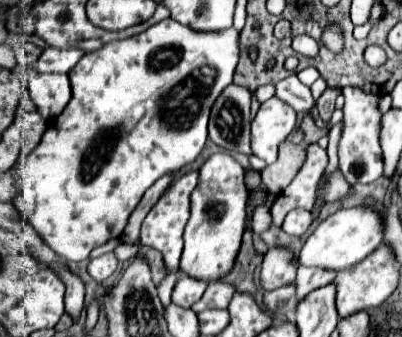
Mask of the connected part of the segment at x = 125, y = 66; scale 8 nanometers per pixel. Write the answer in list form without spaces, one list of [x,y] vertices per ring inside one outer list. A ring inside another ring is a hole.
[[[164,19],[152,27],[148,27],[146,31],[122,39],[122,41],[110,41],[106,43],[102,49],[92,51],[88,55],[84,55],[76,67],[68,73],[70,75],[70,83],[72,83],[72,99],[66,105],[66,109],[48,125],[42,141],[38,143],[38,147],[28,155],[26,167],[24,167],[24,201],[26,201],[26,219],[28,223],[40,233],[40,237],[44,239],[44,243],[62,259],[66,261],[84,261],[88,259],[88,253],[98,247],[104,245],[110,239],[118,239],[128,223],[130,213],[136,209],[136,205],[140,203],[144,191],[162,175],[172,173],[174,169],[182,169],[184,165],[192,163],[202,147],[208,139],[208,122],[214,99],[220,95],[222,87],[228,87],[232,83],[232,75],[235,73],[236,63],[238,63],[238,39],[240,39],[240,31],[234,31],[234,27],[218,31],[218,33],[204,33],[204,31],[194,31],[190,27],[184,27],[180,23],[176,23],[174,19]]]

